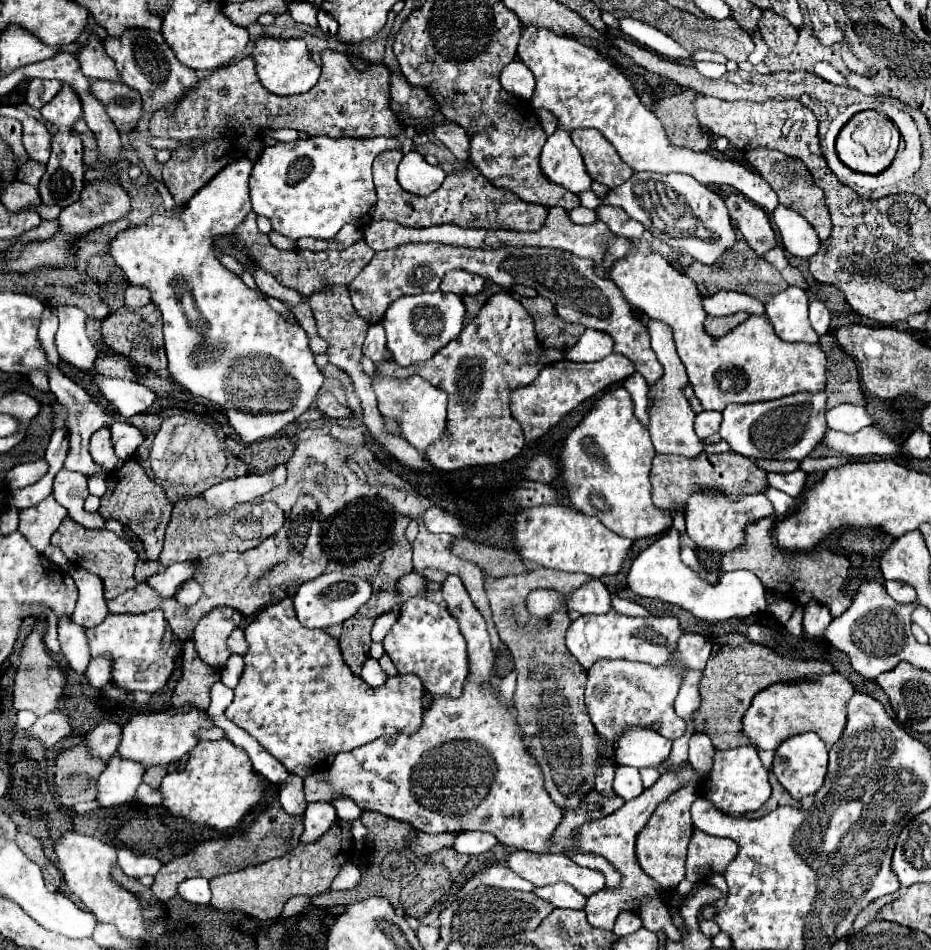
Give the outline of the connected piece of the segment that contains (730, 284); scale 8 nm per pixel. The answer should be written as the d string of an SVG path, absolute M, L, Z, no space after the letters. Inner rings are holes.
M743 237L737 239L737 245L733 245L733 249L727 249L721 255L721 261L717 261L717 265L701 265L699 261L691 261L691 265L685 267L685 275L697 283L701 295L705 295L705 297L725 289L725 291L741 291L759 301L765 301L767 295L787 289L787 283L781 277L781 273L769 261L765 261L765 257L757 257L757 253L753 253L753 249L749 249L749 245Z

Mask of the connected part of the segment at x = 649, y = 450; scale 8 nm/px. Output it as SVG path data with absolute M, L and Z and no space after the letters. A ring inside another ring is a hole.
M613 387L595 401L591 411L563 441L559 475L577 511L597 517L621 537L641 539L659 535L673 525L671 513L653 505L649 481L653 457L655 449L649 431L635 419L629 391Z

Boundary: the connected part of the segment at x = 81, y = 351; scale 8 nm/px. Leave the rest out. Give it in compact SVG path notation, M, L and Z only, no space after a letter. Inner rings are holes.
M65 305L57 307L57 315L59 315L59 331L55 335L55 345L59 357L81 371L91 369L97 357L97 349L85 333L87 315L79 307L65 307Z

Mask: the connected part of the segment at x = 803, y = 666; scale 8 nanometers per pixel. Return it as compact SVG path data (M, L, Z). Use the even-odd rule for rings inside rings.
M737 633L727 635L725 643L721 645L721 637L713 641L711 657L703 669L699 695L701 695L701 707L693 715L693 723L697 731L707 733L713 741L715 749L731 749L739 745L749 745L749 741L741 735L741 719L751 703L751 699L765 687L779 683L779 681L793 681L803 679L809 675L819 673L831 673L833 667L825 661L813 661L813 659L789 659L783 657L769 647L763 647L759 643L751 643L747 637L741 637Z

